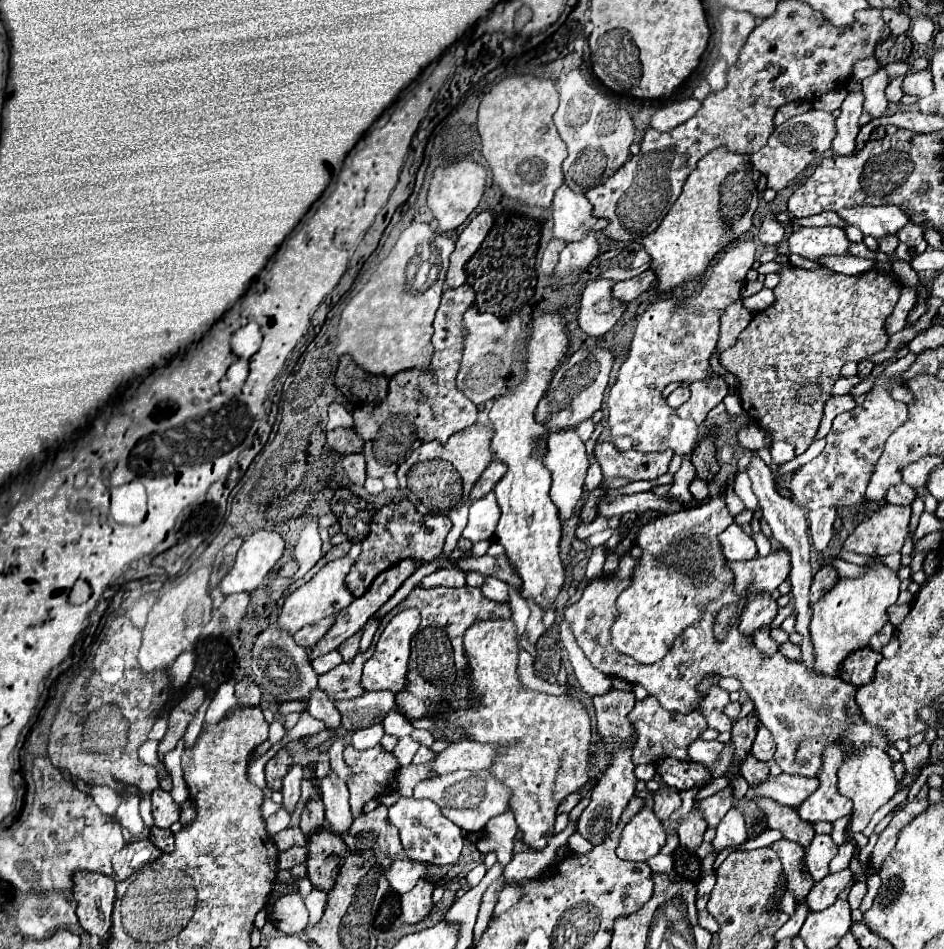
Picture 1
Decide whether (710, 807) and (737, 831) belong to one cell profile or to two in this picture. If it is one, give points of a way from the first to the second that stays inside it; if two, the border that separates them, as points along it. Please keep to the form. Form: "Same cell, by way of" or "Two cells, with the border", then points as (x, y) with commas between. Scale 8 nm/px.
Two cells, with the border (716, 828), (717, 825), (719, 825), (719, 823), (723, 820), (723, 817), (725, 817), (725, 815), (727, 815), (727, 813), (735, 806)

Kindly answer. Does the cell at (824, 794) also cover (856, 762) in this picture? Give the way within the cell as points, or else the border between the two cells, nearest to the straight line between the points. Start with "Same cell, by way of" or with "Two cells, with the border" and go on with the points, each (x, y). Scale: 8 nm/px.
Two cells, with the border (845, 755), (837, 771), (837, 787), (841, 795), (844, 795), (853, 802), (851, 816)

